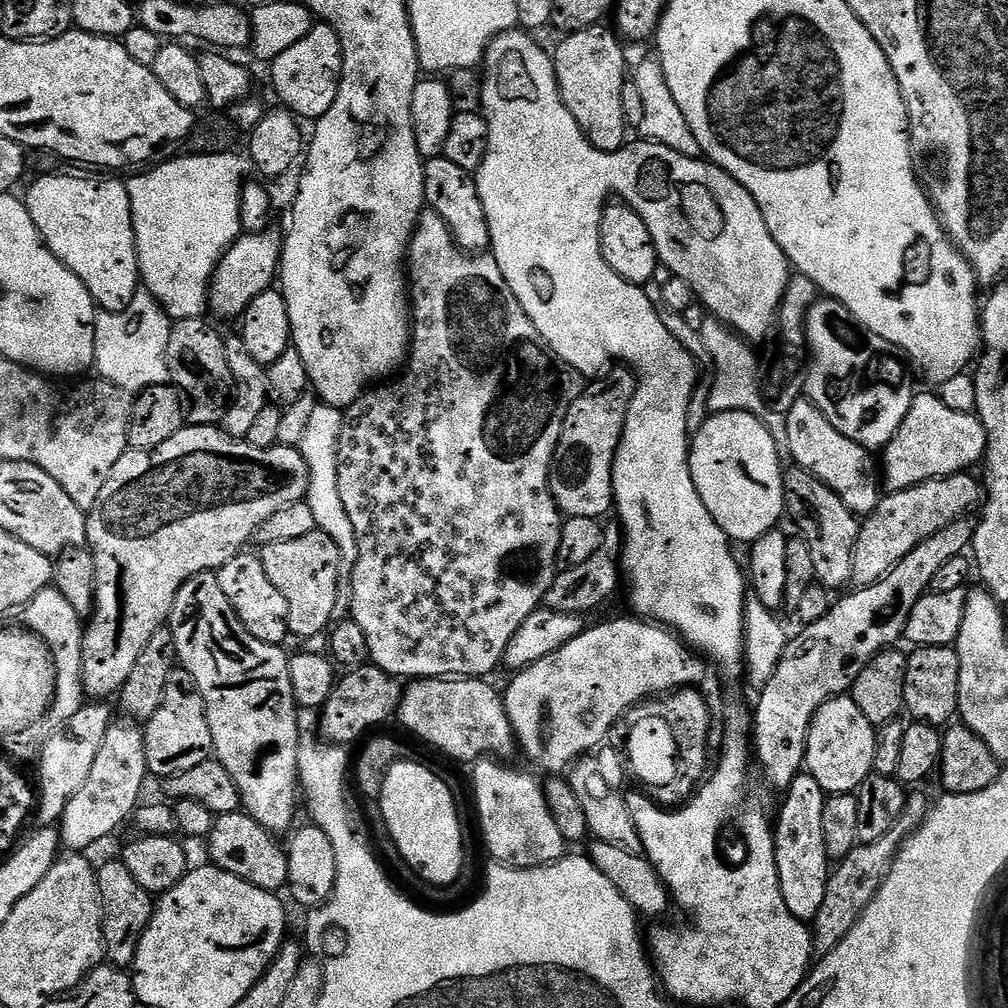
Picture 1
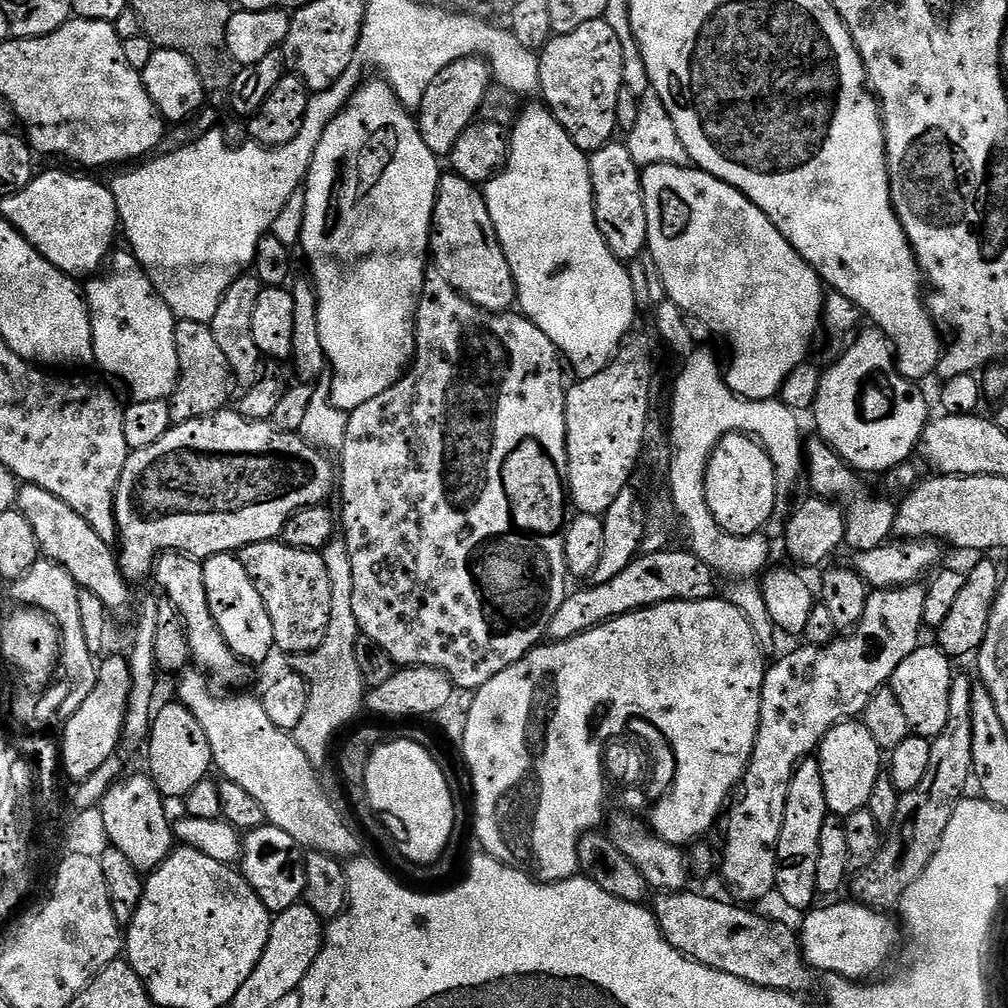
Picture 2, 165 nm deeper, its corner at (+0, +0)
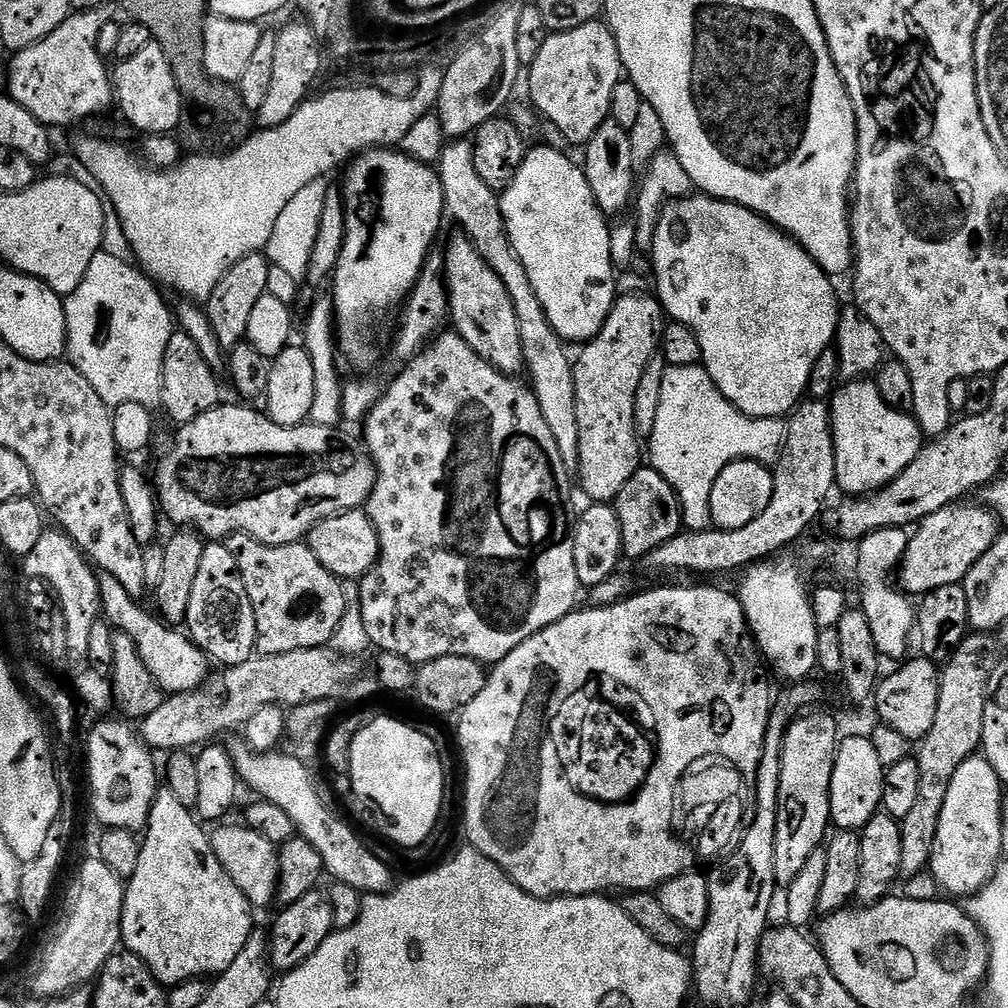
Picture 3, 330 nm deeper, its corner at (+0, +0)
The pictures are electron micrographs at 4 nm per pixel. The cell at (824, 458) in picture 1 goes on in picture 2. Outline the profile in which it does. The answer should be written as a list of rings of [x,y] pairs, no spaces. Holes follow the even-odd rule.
[[[813,438],[805,443],[804,463],[806,480],[811,491],[821,498],[835,498],[846,509],[844,522],[844,544],[852,547],[853,553],[880,548],[893,539],[896,530],[895,503],[890,504],[880,496],[871,496],[863,484],[861,473],[851,468],[826,441]],[[837,496],[837,497],[836,497]]]

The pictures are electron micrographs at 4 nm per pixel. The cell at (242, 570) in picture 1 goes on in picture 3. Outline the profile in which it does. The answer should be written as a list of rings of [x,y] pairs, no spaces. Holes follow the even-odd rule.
[[[205,543],[202,563],[194,577],[194,591],[190,594],[186,632],[209,661],[216,663],[217,660],[224,668],[237,668],[242,662],[253,659],[258,638],[254,606],[250,606],[246,582],[242,582],[238,562],[234,554],[230,554],[227,543]]]

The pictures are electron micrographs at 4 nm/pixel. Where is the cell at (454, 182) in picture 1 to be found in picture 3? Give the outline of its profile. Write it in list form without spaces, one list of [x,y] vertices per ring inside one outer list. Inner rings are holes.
[[[458,234],[442,252],[444,257],[444,282],[448,290],[448,315],[451,327],[486,362],[490,362],[507,376],[516,376],[525,371],[522,354],[522,338],[518,334],[518,314],[514,314],[514,302],[502,284],[502,278],[488,265],[486,258],[476,249],[471,237]]]

